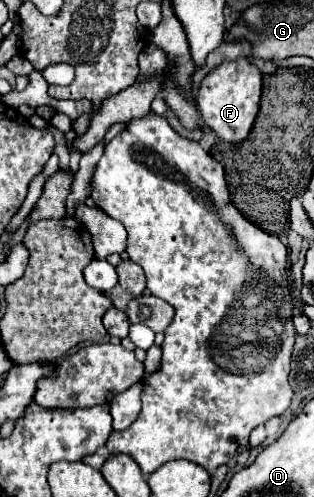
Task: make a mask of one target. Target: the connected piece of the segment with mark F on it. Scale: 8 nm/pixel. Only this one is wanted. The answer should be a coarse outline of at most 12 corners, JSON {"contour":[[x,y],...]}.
{"contour":[[223,61],[199,87],[205,127],[241,143],[257,117],[261,71]]}

